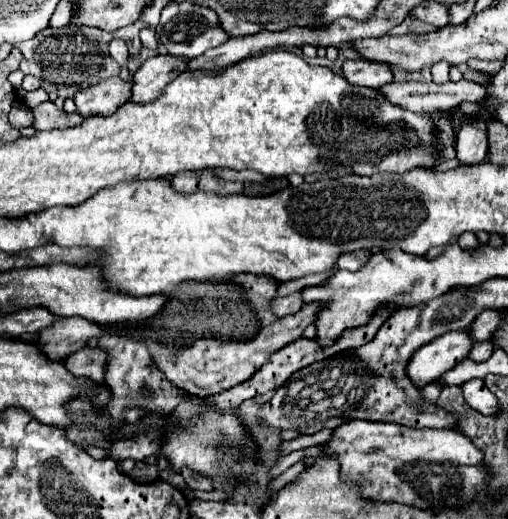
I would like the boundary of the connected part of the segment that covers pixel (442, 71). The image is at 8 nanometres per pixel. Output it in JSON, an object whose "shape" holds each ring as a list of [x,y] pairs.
{"shape":[[[446,60],[436,62],[436,64],[432,66],[432,82],[436,82],[436,84],[448,82],[448,70],[450,70],[450,64],[448,64]]]}

